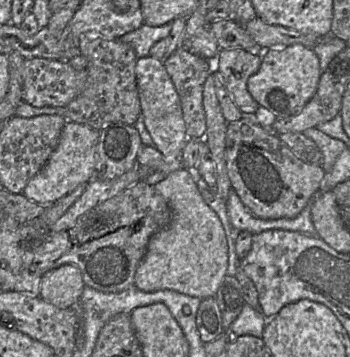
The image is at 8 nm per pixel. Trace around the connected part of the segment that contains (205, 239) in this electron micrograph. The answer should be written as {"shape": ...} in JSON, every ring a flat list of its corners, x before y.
{"shape":[[194,170,175,171,154,185,167,201,172,219,149,240,134,277,134,287,143,292,174,290,205,299,215,296,228,268,228,243,218,215,204,201,194,179]]}

